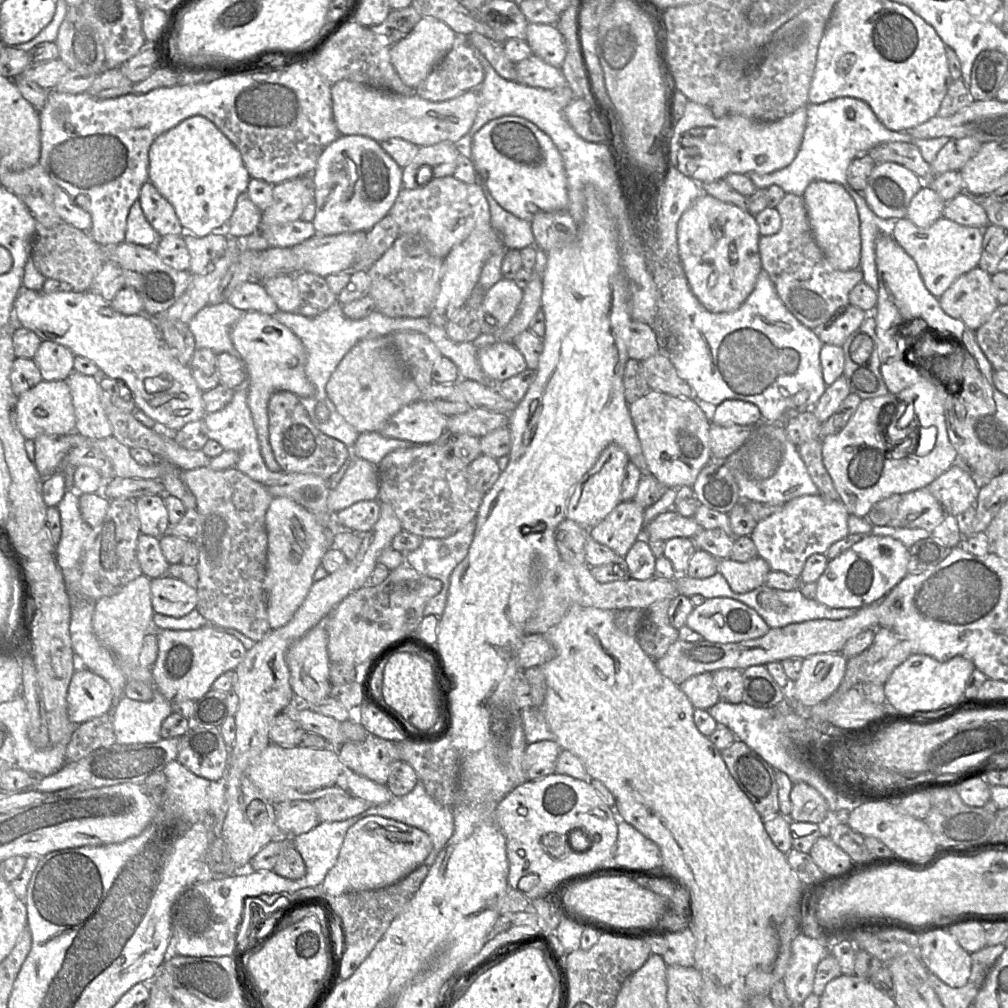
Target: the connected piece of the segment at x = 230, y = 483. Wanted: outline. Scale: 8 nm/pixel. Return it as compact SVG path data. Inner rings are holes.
M208 466L181 470L180 477L195 495L196 509L200 516L199 529L193 539L198 548L198 563L195 566L199 575L196 609L210 623L235 629L258 642L271 630L267 613L267 595L264 590L268 550L265 518L274 497L263 484L235 467L219 471Z

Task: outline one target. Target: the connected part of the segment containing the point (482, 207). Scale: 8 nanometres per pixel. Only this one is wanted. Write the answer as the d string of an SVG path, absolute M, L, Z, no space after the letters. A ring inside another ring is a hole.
M453 176L435 178L428 185L416 189L401 188L388 214L399 226L400 234L422 235L428 252L441 259L472 231L487 231L492 228L489 203L482 186L478 182L464 183Z

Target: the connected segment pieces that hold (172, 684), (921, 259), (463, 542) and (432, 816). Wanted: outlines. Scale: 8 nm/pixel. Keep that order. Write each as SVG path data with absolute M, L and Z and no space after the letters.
M210 624L196 630L155 629L155 633L158 656L151 668L153 686L169 702L198 700L212 689L213 682L221 674L235 670L247 652L239 639Z
M944 217L927 228L921 228L908 218L901 218L895 222L892 238L915 261L928 291L939 298L958 277L978 266L983 229L960 225Z
M473 519L451 536L445 538L423 538L421 545L417 549L403 553L407 565L423 575L441 581L441 589L427 602L423 610L423 617L428 615L440 617L442 615L447 602L450 575L454 568L467 556L475 528L476 520Z
M418 780L414 789L407 795L402 797L393 797L389 802L371 806L369 816L378 815L386 818L394 819L396 821L405 823L407 825L419 828L426 832L433 843L433 848L424 864L431 867L436 860L437 855L441 849L446 845L454 832L454 817L451 807L445 807L436 802L426 791L424 784Z

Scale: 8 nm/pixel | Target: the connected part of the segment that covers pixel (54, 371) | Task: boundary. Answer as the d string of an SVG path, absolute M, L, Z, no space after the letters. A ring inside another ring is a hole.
M42 341L33 360L44 381L66 381L74 372L75 355L65 346Z

